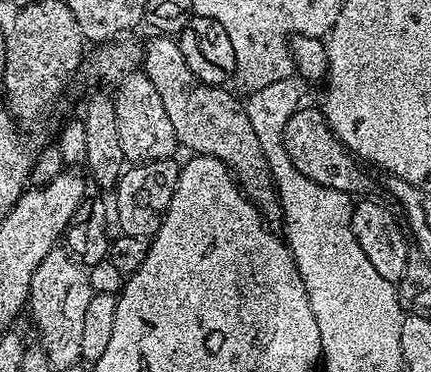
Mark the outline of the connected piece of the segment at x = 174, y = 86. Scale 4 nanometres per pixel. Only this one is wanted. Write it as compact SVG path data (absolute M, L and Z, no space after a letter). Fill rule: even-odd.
M153 34L150 37L145 44L143 71L147 78L151 78L151 82L155 82L155 90L159 90L159 99L162 100L163 107L167 109L167 119L171 121L171 126L175 129L178 145L182 149L190 148L188 151L198 156L219 158L219 162L226 164L237 183L240 184L245 197L259 209L265 223L270 226L280 225L282 223L281 203L271 174L271 166L268 165L262 147L259 146L258 135L255 134L254 127L247 118L244 103L240 99L237 101L228 92L230 90L228 87L208 84L195 78L195 74L191 74L191 70L187 66L187 58L183 58L180 43L174 37L164 34Z

